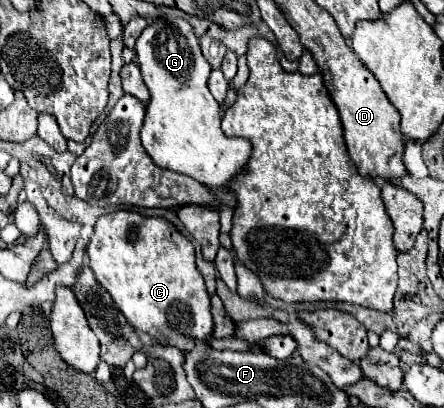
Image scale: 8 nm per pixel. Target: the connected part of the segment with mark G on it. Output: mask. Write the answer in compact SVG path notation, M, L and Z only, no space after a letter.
M158 18L158 20L154 20L154 22L140 34L140 38L138 38L138 42L136 42L136 58L138 58L140 70L142 70L142 78L144 78L146 86L148 86L148 90L150 90L150 102L148 102L148 106L146 106L146 118L144 118L144 124L142 124L142 130L140 130L140 140L142 140L144 150L146 150L148 156L152 158L152 162L156 162L156 166L160 166L160 168L164 168L164 170L172 170L172 172L178 172L178 174L186 174L186 176L194 178L196 182L206 184L208 188L214 188L214 190L216 190L216 188L224 188L224 190L228 190L230 182L232 182L238 174L244 174L246 164L248 164L248 158L250 158L250 154L252 154L252 146L250 146L250 142L244 140L244 138L228 138L228 136L220 130L220 104L214 100L214 96L212 96L210 90L208 90L208 76L210 76L212 68L208 66L206 58L204 58L202 52L200 52L200 44L198 44L198 38L196 38L196 34L194 34L192 26L190 26L186 20L182 20L182 18L172 18L172 20L170 20L170 18Z

